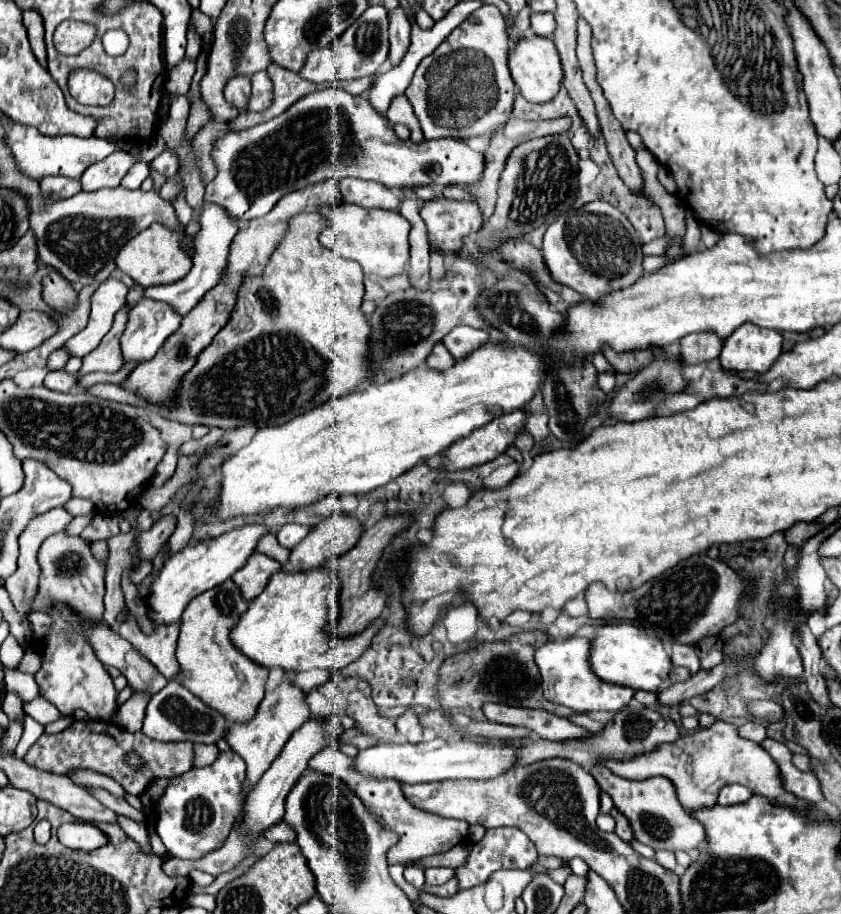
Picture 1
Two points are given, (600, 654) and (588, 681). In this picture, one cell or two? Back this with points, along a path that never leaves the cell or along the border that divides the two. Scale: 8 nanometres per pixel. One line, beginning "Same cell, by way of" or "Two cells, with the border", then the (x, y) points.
Two cells, with the border (592, 640), (592, 649), (589, 661), (591, 662), (593, 671), (601, 679), (604, 679), (609, 683), (624, 685), (625, 687), (630, 687), (635, 691)

